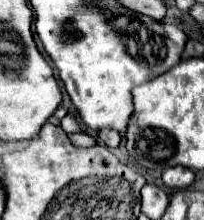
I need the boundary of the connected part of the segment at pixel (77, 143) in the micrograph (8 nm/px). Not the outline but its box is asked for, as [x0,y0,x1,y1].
[68,133,96,147]

